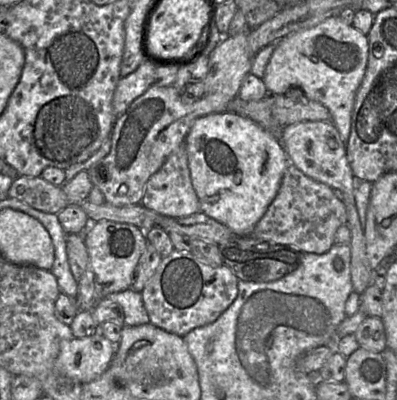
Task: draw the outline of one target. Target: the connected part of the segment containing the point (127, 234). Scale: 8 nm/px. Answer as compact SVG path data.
M101 220L92 223L83 233L89 255L86 270L77 282L75 302L78 311L91 311L111 293L130 288L139 259L147 246L145 231L127 223Z

